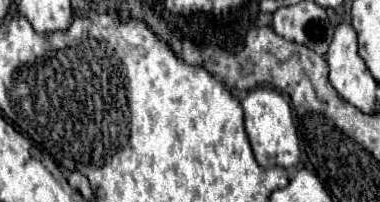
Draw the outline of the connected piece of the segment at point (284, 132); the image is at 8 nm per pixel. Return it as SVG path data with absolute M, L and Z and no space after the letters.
M252 89L242 99L242 109L244 109L244 127L246 127L256 161L262 167L296 165L300 157L298 137L296 137L296 127L292 123L292 109L288 101L282 97L282 93L276 89Z

